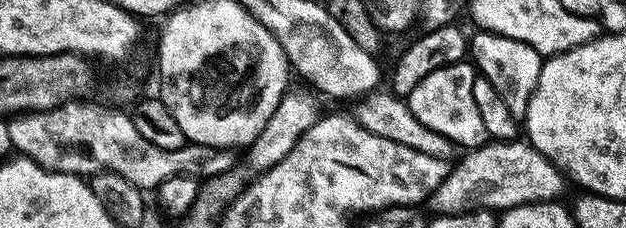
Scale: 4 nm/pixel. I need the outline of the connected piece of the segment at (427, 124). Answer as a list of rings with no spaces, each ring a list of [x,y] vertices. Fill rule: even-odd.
[[[469,61],[448,64],[444,68],[436,68],[429,76],[424,76],[416,88],[408,95],[410,111],[424,128],[432,128],[432,132],[440,132],[440,136],[448,136],[455,147],[477,148],[486,145],[488,135],[484,128],[484,120],[476,108],[476,99],[472,96],[472,84],[476,70]]]

